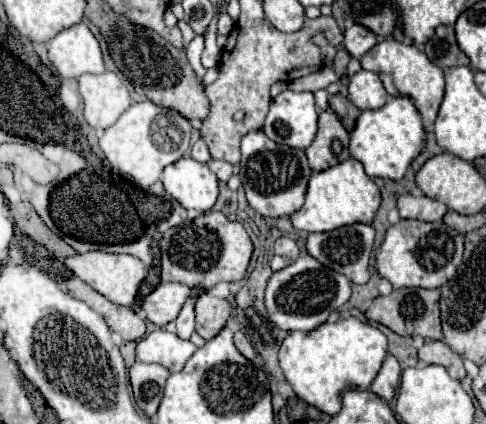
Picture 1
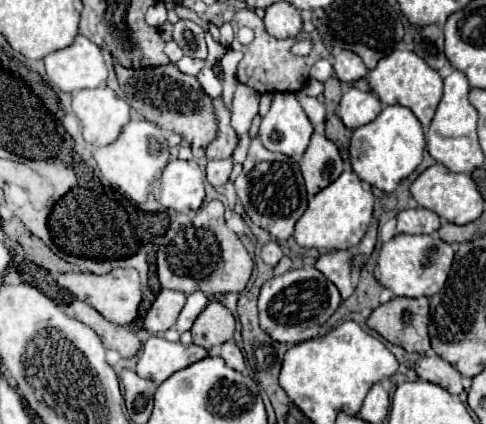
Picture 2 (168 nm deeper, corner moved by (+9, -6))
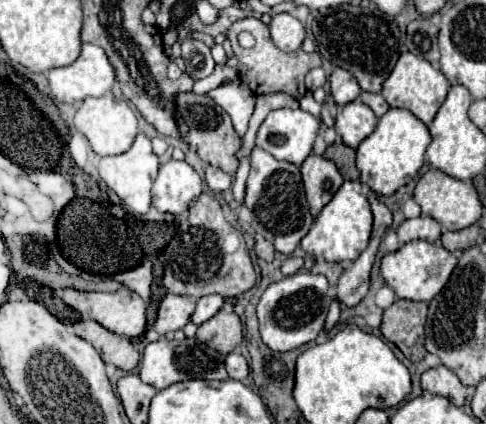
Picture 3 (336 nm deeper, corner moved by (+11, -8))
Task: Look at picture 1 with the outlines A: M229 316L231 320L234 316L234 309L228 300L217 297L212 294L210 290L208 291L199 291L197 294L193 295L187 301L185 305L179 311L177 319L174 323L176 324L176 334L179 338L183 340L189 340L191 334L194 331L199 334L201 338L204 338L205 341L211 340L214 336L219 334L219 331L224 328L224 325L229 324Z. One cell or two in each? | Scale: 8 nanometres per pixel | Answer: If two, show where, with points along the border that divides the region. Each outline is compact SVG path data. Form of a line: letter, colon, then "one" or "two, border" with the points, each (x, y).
A: two, border (195, 295), (193, 302), (195, 330)

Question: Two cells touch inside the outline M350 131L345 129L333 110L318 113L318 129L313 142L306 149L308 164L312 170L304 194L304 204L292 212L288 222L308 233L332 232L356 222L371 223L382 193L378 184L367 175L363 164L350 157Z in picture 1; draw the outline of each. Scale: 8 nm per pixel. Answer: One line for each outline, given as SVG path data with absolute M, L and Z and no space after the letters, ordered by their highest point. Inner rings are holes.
M330 109L320 111L316 136L306 149L311 170L324 170L350 158L349 141L350 131L345 129L337 114Z
M350 157L344 162L324 170L312 171L304 194L304 204L292 212L288 222L308 233L332 232L356 222L371 223L379 205L382 193L378 184L367 175L363 164Z

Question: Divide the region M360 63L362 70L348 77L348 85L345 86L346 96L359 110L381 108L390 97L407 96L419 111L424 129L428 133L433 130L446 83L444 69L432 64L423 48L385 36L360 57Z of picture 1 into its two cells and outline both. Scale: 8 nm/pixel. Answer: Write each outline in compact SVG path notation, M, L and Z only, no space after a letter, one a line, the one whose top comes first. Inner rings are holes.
M385 36L377 44L360 57L362 69L375 72L381 78L383 86L390 97L407 96L413 102L422 118L424 129L429 133L433 130L441 101L443 101L445 80L444 69L432 64L423 48L409 41L398 41Z
M364 69L348 77L345 93L349 100L362 111L381 108L390 98L379 75Z

